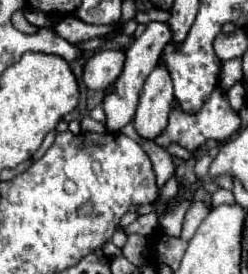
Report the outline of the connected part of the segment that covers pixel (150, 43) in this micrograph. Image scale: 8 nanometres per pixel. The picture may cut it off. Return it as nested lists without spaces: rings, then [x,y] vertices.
[[[149,23],[145,33],[133,41],[133,45],[127,49],[127,61],[125,61],[125,69],[119,75],[119,79],[115,81],[115,89],[111,93],[105,95],[103,99],[103,109],[107,115],[107,129],[111,133],[121,131],[127,123],[133,121],[133,113],[137,111],[137,101],[139,101],[139,93],[143,89],[143,83],[147,79],[147,75],[151,73],[151,69],[159,63],[161,57],[161,49],[171,41],[171,31],[167,27],[167,23]]]

